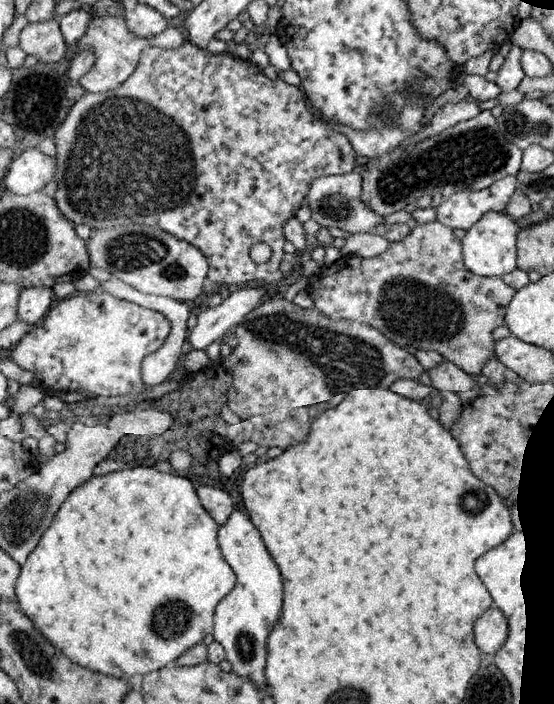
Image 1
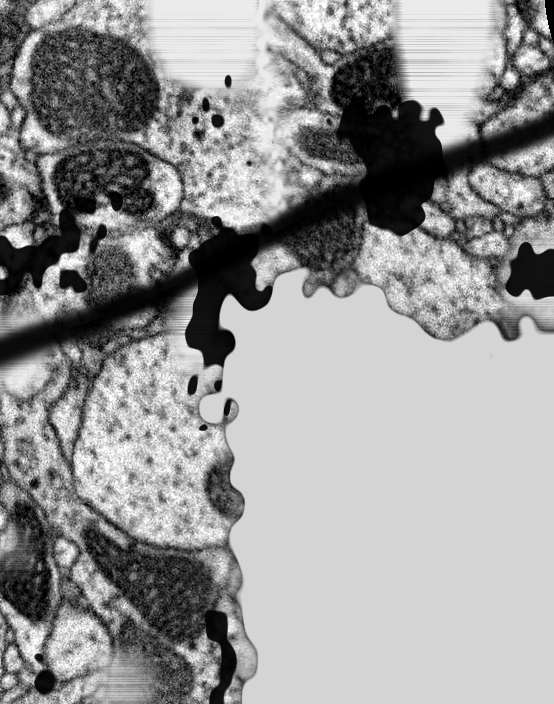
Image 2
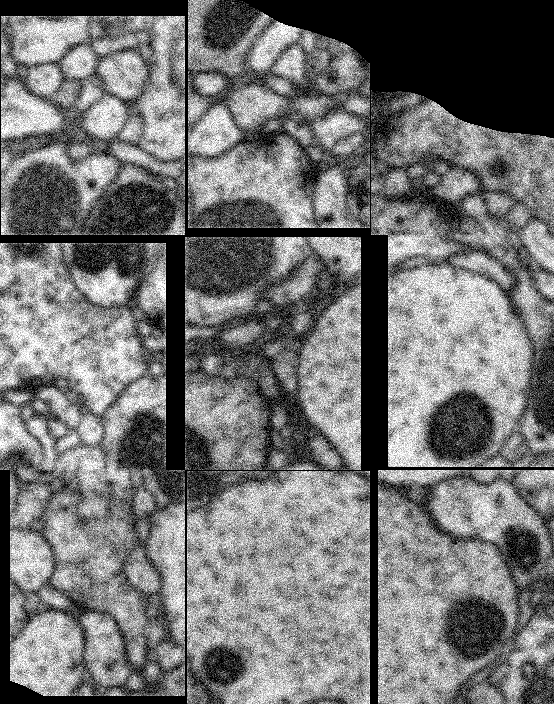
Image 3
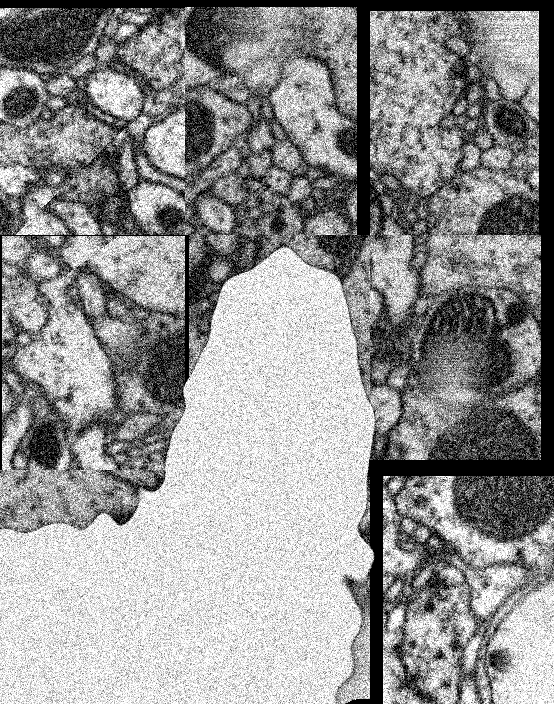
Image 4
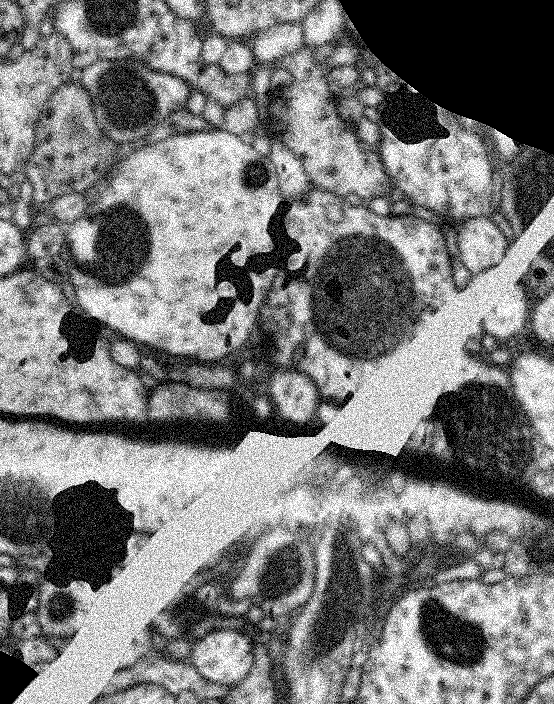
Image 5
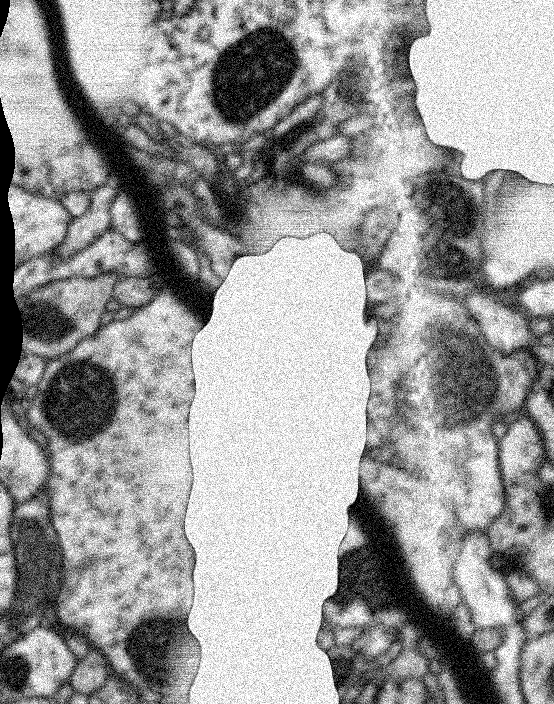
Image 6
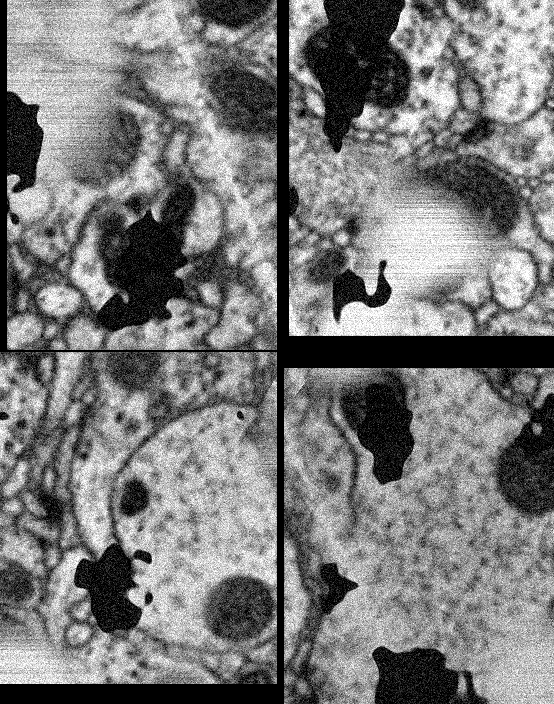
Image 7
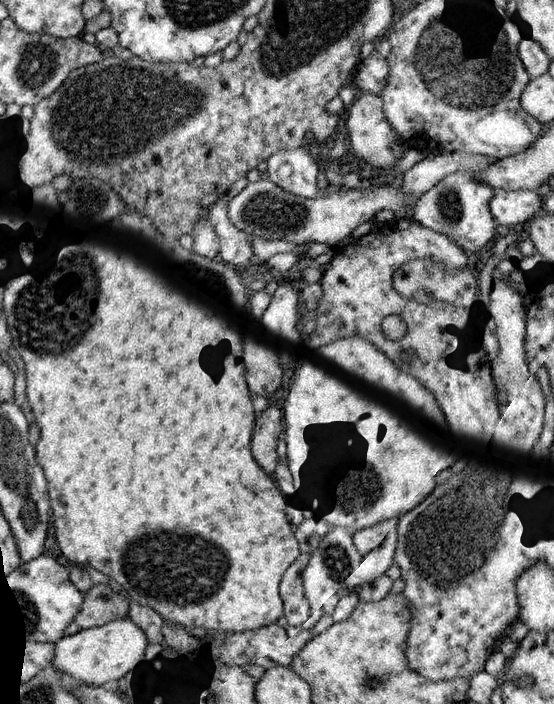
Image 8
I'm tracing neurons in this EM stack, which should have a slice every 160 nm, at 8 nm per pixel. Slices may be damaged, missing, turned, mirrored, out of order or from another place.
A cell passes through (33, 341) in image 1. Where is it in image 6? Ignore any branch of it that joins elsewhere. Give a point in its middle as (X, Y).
(442, 391)

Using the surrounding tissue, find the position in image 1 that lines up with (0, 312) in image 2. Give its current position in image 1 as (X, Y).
(5, 348)

